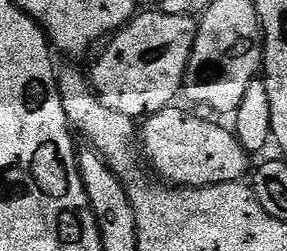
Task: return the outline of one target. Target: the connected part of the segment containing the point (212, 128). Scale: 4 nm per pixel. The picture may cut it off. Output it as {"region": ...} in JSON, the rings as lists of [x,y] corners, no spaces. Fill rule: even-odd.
{"region":[[[176,105],[167,107],[143,120],[138,131],[138,147],[147,166],[165,184],[174,187],[241,182],[250,171],[250,153],[238,141],[235,130],[228,128],[227,131],[220,123],[211,123],[200,115],[191,115],[178,108]]]}

